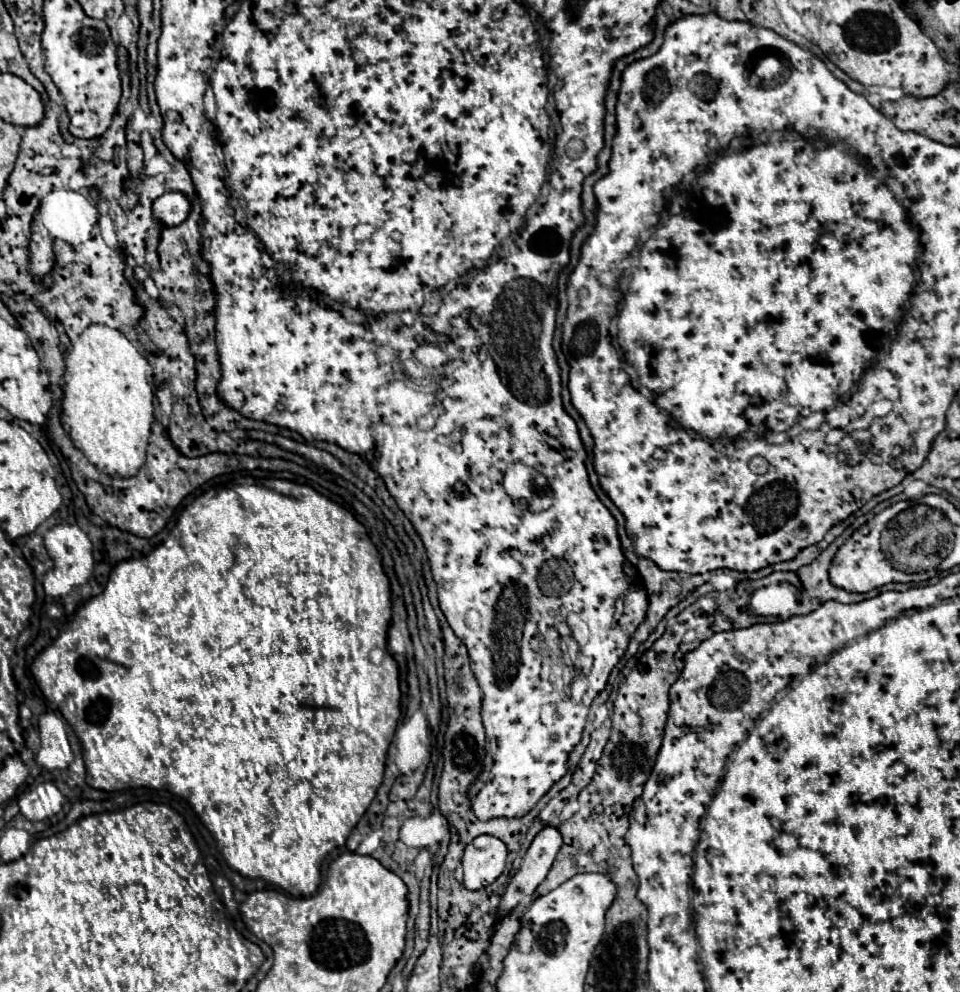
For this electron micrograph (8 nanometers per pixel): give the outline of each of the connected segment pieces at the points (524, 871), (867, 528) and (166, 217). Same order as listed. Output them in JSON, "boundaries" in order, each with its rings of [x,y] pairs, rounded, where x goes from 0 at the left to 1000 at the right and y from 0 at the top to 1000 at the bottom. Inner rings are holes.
{"boundaries":[[[[570,832],[557,842],[553,854],[549,856],[549,862],[545,864],[543,876],[536,880],[536,884],[532,886],[532,890],[528,892],[522,904],[520,924],[530,920],[547,904],[555,902],[559,892],[570,884],[584,852],[586,852],[586,846],[580,834]]],[[[909,523],[905,527],[901,527],[899,531],[895,531],[880,545],[880,549],[876,549],[876,553],[872,555],[872,559],[866,568],[866,574],[864,574],[866,588],[874,594],[884,596],[884,598],[903,598],[903,596],[920,592],[924,588],[963,587],[963,578],[945,579],[941,576],[934,576],[926,568],[922,568],[922,559],[918,555],[916,543],[918,543],[918,539],[909,539]]],[[[186,193],[172,195],[164,201],[164,205],[159,205],[159,217],[164,217],[164,221],[168,221],[168,225],[172,225],[174,229],[191,225],[197,219],[197,213],[199,213],[199,203],[195,197]]]]}

